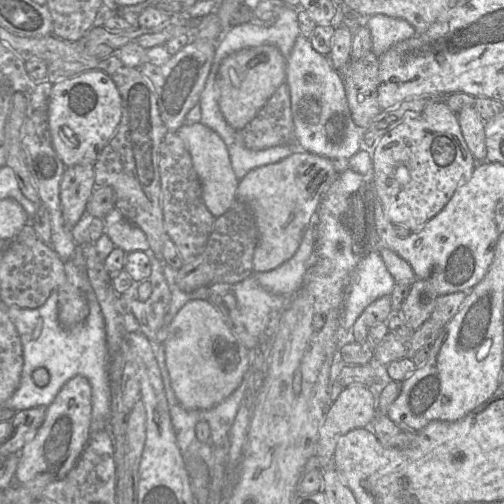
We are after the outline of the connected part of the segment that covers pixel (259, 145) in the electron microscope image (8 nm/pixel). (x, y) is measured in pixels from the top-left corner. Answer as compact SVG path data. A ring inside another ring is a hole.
M282 83L256 116L237 132L239 132L241 143L251 150L296 145L287 83Z

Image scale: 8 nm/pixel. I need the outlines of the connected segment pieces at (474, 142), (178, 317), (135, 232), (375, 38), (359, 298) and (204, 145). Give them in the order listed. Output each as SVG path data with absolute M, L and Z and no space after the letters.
M473 106L465 107L457 113L461 132L476 161L486 161L485 122Z
M193 299L183 305L168 325L163 345L173 391L185 409L205 410L219 404L239 386L250 367L249 349L231 333L219 311L208 300Z
M115 207L105 216L103 223L103 233L109 237L115 247L125 253L149 250L144 232L127 221Z
M339 12L337 20L331 24L336 27L339 23L346 25L352 32L355 32L361 25L365 25L371 34L371 50L377 57L380 57L397 42L415 35L414 28L406 20L382 14L366 19L352 19Z
M378 249L369 252L353 273L342 309L343 329L348 332L353 330L353 324L363 310L375 300L383 296L390 296L395 284L396 282L387 270Z
M200 122L183 124L177 133L185 143L202 187L202 199L216 218L224 214L236 198L238 179L232 169L227 148L220 136Z

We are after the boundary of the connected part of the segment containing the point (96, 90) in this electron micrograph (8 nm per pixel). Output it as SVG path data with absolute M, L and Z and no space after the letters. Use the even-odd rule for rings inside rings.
M89 70L52 84L47 116L52 147L65 167L93 165L120 121L120 94L107 73Z

